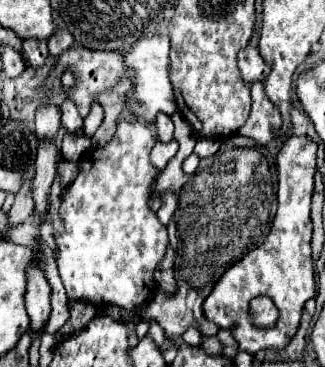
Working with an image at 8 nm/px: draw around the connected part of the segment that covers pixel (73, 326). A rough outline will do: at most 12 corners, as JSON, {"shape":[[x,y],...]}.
{"shape":[[69,302],[69,320],[55,334],[57,340],[81,330],[97,314],[97,306]]}

